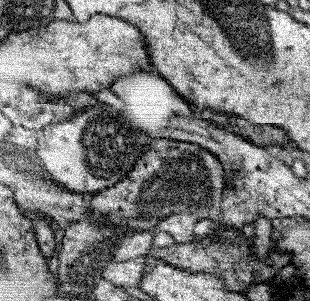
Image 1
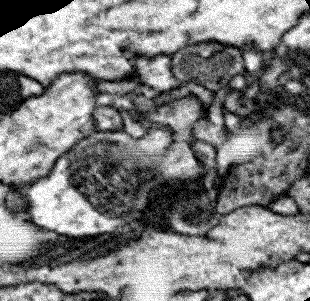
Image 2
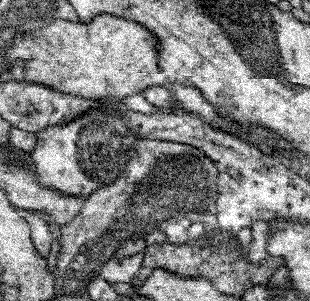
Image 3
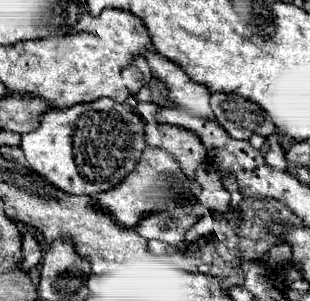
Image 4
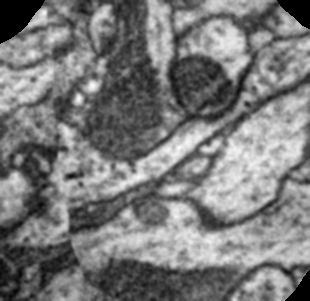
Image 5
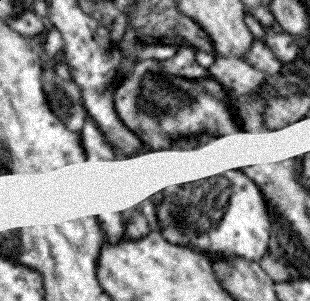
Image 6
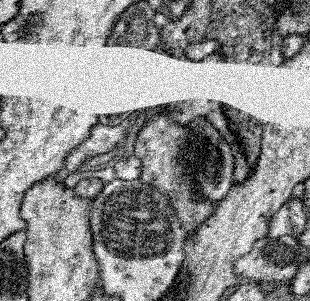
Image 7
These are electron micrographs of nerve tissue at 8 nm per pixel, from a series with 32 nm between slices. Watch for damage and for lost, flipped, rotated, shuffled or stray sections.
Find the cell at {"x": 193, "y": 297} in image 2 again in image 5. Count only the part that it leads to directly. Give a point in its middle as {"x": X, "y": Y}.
{"x": 101, "y": 25}

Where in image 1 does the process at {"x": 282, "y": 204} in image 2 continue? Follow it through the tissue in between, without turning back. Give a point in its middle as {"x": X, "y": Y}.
{"x": 263, "y": 295}

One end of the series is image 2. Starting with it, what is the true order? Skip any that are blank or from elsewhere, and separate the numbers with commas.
2, 7, 4, 6, 1, 3, 5

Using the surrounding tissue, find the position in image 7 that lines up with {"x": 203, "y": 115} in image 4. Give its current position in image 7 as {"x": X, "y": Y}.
{"x": 126, "y": 128}

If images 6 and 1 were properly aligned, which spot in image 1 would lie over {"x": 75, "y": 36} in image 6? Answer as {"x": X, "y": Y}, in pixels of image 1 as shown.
{"x": 288, "y": 188}

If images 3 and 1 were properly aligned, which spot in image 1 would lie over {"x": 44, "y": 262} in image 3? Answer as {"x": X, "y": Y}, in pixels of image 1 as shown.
{"x": 49, "y": 262}

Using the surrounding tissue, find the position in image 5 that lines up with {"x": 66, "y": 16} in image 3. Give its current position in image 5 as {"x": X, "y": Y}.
{"x": 301, "y": 169}

